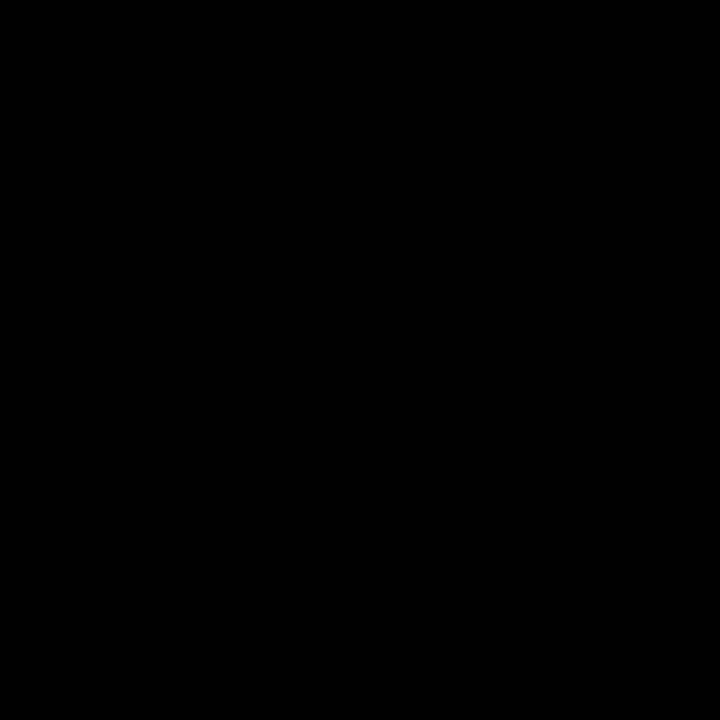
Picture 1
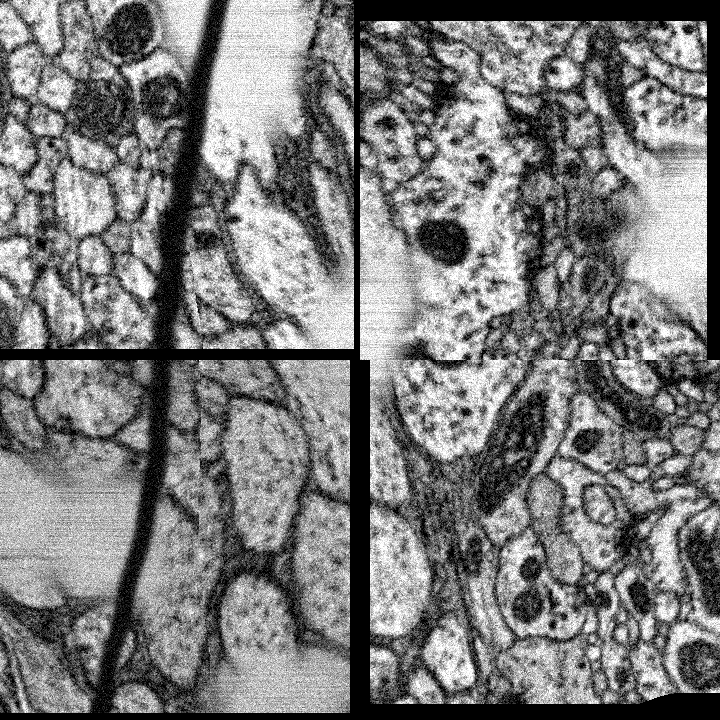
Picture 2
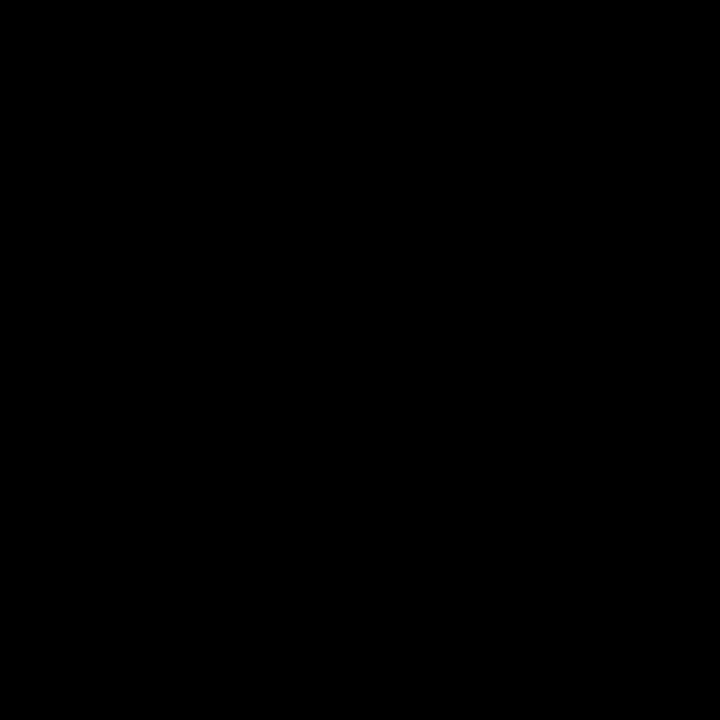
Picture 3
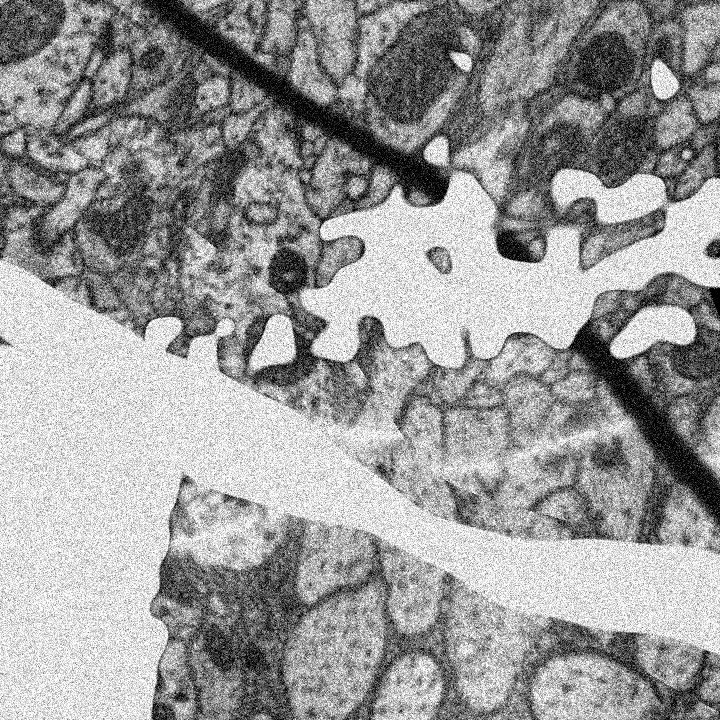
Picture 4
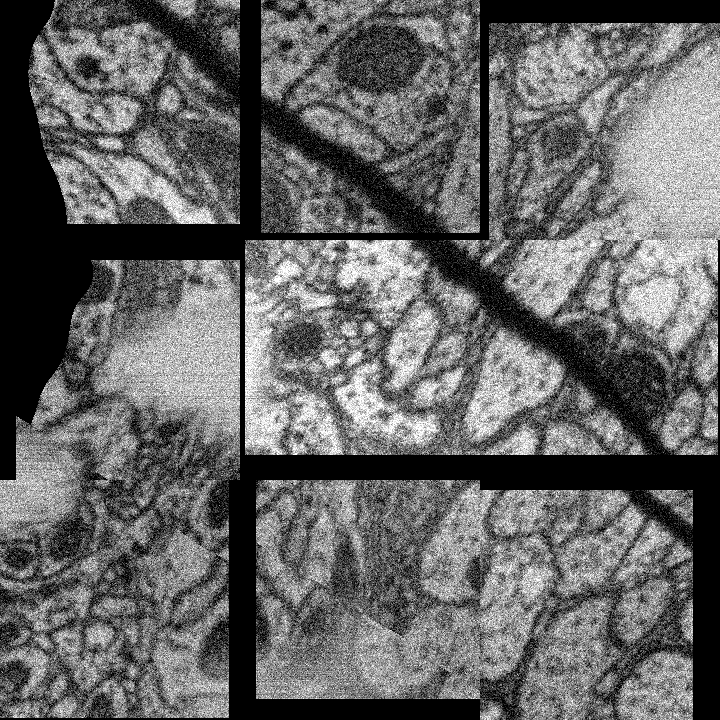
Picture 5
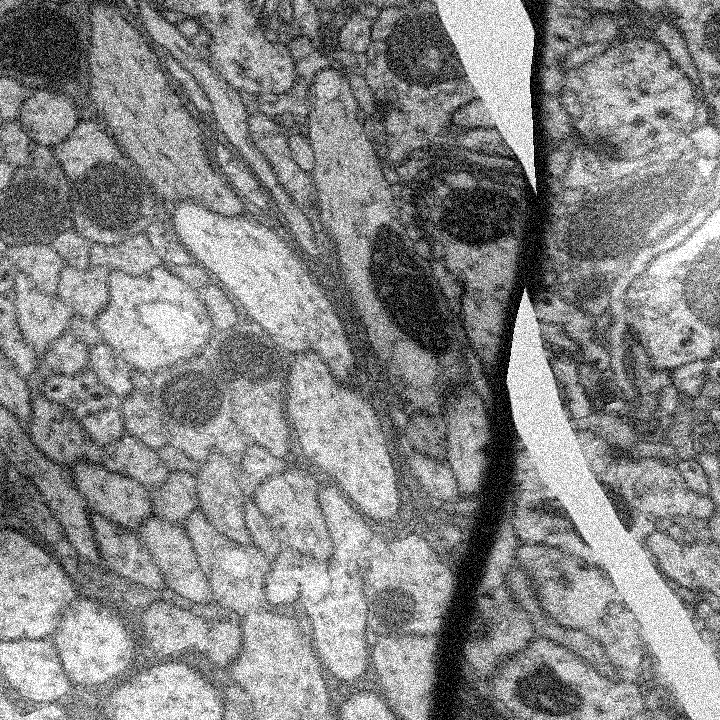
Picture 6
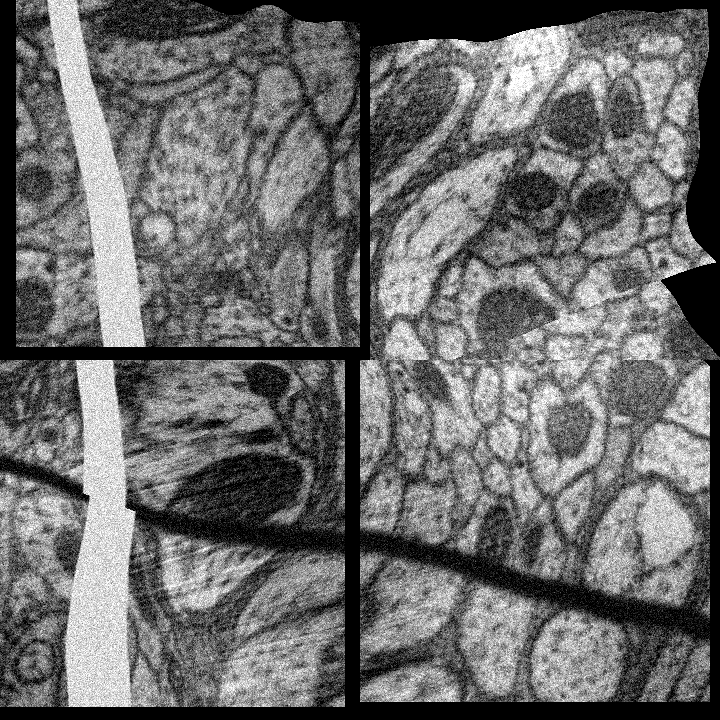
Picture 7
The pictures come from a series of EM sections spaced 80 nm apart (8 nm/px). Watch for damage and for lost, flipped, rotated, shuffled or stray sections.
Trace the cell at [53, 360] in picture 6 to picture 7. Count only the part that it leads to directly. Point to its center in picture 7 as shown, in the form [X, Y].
[560, 349]

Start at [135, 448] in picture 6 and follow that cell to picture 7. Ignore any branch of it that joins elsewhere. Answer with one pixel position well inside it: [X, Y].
[503, 439]

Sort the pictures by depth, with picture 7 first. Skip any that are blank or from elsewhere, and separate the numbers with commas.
7, 4, 2, 5, 6

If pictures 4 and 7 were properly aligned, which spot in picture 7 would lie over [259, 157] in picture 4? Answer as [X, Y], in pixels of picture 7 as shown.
[213, 303]

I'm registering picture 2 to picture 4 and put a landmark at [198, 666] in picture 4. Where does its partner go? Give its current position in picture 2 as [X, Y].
[491, 559]

